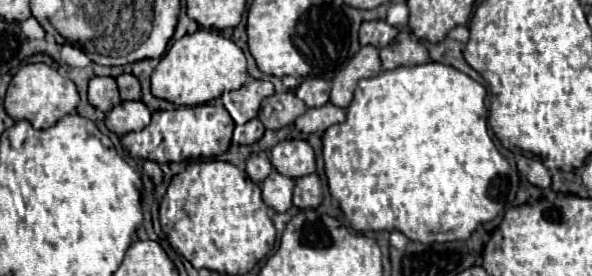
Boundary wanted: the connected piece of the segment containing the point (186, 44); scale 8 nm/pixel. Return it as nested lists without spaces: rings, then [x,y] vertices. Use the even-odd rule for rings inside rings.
[[[197,30],[195,34],[187,34],[177,40],[165,52],[151,74],[151,92],[153,96],[169,100],[177,106],[197,106],[219,98],[223,92],[239,90],[247,82],[247,78],[247,60],[241,48],[219,34]]]

